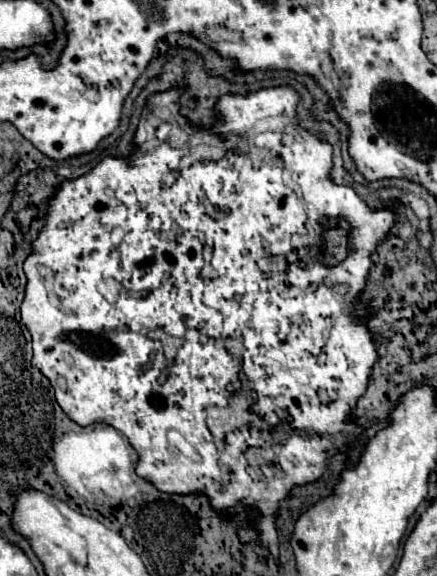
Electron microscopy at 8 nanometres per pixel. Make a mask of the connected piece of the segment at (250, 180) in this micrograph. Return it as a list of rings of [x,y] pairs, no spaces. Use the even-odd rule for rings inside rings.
[[[273,87],[273,89],[261,89],[261,91],[257,91],[257,93],[251,93],[251,95],[247,95],[247,97],[241,97],[241,95],[225,95],[225,97],[221,97],[221,99],[219,99],[219,103],[217,103],[217,111],[219,111],[219,115],[221,115],[221,121],[219,121],[219,123],[215,123],[215,125],[213,125],[213,131],[207,131],[207,133],[203,133],[203,131],[195,131],[195,129],[193,129],[193,127],[191,127],[191,125],[189,125],[189,123],[187,123],[187,119],[185,119],[185,117],[181,117],[181,115],[179,115],[179,105],[177,105],[177,99],[179,99],[179,95],[181,95],[181,89],[171,89],[171,91],[167,91],[167,93],[165,93],[165,101],[163,101],[163,103],[165,103],[165,105],[163,105],[163,109],[165,109],[165,113],[163,113],[163,111],[161,111],[161,113],[159,113],[159,111],[157,111],[157,109],[155,109],[155,107],[151,107],[151,105],[149,105],[149,107],[147,107],[147,109],[143,109],[143,117],[141,117],[141,121],[139,121],[139,127],[137,127],[137,133],[135,133],[135,155],[133,155],[133,157],[131,157],[131,161],[129,161],[129,163],[127,163],[127,161],[121,161],[121,159],[111,159],[111,157],[107,157],[107,159],[103,159],[103,161],[101,161],[101,163],[99,163],[99,165],[97,165],[97,167],[95,167],[95,169],[93,169],[93,171],[91,171],[91,173],[87,173],[87,175],[85,175],[85,177],[79,177],[79,179],[71,179],[71,181],[63,181],[63,183],[61,183],[61,187],[59,187],[59,189],[57,189],[57,195],[55,195],[55,197],[53,197],[53,199],[51,199],[51,201],[49,201],[49,213],[47,213],[47,225],[45,225],[45,227],[43,227],[43,229],[41,229],[41,233],[39,233],[39,237],[37,237],[37,241],[35,241],[35,243],[33,243],[33,253],[31,253],[31,255],[29,255],[29,257],[27,257],[27,261],[25,261],[25,263],[23,263],[23,269],[25,269],[25,275],[27,275],[27,289],[25,289],[25,299],[23,299],[23,305],[21,305],[21,321],[23,321],[23,323],[25,323],[25,325],[27,325],[27,327],[29,327],[29,331],[31,331],[31,335],[33,335],[33,351],[35,351],[35,355],[33,355],[33,359],[31,359],[31,363],[33,363],[33,365],[35,365],[35,367],[39,367],[39,369],[41,369],[41,373],[45,373],[45,377],[49,377],[49,381],[51,381],[51,385],[53,385],[53,389],[55,389],[55,397],[57,397],[57,403],[59,403],[59,405],[61,405],[61,407],[63,407],[63,411],[65,411],[65,413],[67,413],[67,415],[69,415],[69,417],[71,417],[71,419],[73,419],[73,421],[75,421],[75,423],[79,423],[79,425],[89,425],[89,423],[95,423],[95,421],[105,421],[105,423],[109,423],[109,425],[111,425],[111,427],[115,427],[115,429],[119,429],[119,431],[121,431],[121,433],[123,433],[123,435],[125,435],[125,437],[129,437],[129,441],[131,441],[131,445],[133,445],[133,447],[135,447],[135,449],[137,449],[137,453],[139,453],[139,463],[137,463],[137,473],[139,473],[139,475],[141,475],[141,477],[143,477],[143,479],[149,479],[149,481],[151,481],[151,483],[153,483],[153,485],[157,485],[157,489],[161,489],[161,491],[171,491],[171,493],[205,493],[205,495],[207,495],[207,497],[213,497],[213,505],[217,505],[217,509],[227,509],[227,507],[229,507],[229,513],[233,513],[233,519],[235,519],[235,521],[237,521],[237,523],[243,523],[243,519],[245,519],[245,507],[249,507],[249,505],[251,505],[251,507],[255,507],[255,509],[257,509],[257,511],[259,511],[259,519],[257,519],[257,521],[255,521],[255,523],[257,523],[257,525],[259,525],[259,527],[261,527],[261,541],[263,541],[263,545],[265,545],[265,547],[269,547],[269,551],[271,551],[271,553],[273,553],[273,555],[275,555],[275,557],[277,557],[277,553],[279,553],[279,549],[277,549],[277,543],[279,543],[279,541],[277,541],[277,529],[275,529],[275,515],[277,515],[277,505],[279,505],[279,501],[281,501],[281,499],[285,499],[285,497],[287,497],[287,493],[289,493],[289,491],[291,491],[291,487],[293,487],[293,485],[303,485],[303,483],[309,483],[309,481],[315,481],[315,479],[319,479],[319,477],[321,477],[321,475],[323,475],[323,469],[325,469],[325,463],[327,463],[327,459],[329,459],[329,457],[331,457],[331,455],[333,455],[333,453],[337,453],[337,451],[339,451],[339,449],[341,449],[341,445],[343,445],[343,443],[351,443],[351,441],[353,441],[353,439],[355,439],[355,437],[357,437],[357,433],[361,433],[361,429],[359,429],[359,427],[357,427],[357,425],[355,425],[355,423],[345,423],[345,419],[347,419],[347,413],[349,413],[349,411],[351,411],[351,409],[353,409],[353,405],[355,405],[355,403],[357,403],[357,399],[359,399],[359,397],[361,397],[361,393],[365,393],[365,385],[367,385],[367,377],[369,377],[369,373],[371,373],[371,367],[373,367],[373,363],[375,363],[375,361],[377,361],[377,353],[375,353],[375,345],[373,345],[373,341],[371,341],[371,335],[369,335],[369,331],[367,331],[367,327],[365,327],[365,325],[363,325],[363,323],[361,323],[361,321],[359,321],[359,319],[353,319],[353,317],[351,317],[351,315],[349,315],[349,309],[351,309],[351,303],[353,303],[353,299],[355,299],[355,297],[357,297],[357,295],[359,295],[359,293],[361,293],[361,289],[363,289],[363,287],[365,287],[365,277],[367,277],[367,273],[369,273],[369,265],[371,265],[371,261],[369,261],[369,255],[371,255],[371,251],[373,251],[373,249],[375,249],[375,247],[377,247],[377,245],[379,245],[379,241],[383,241],[383,239],[385,239],[385,237],[387,237],[387,231],[389,231],[389,227],[391,227],[391,225],[393,225],[393,221],[395,221],[395,213],[393,213],[393,211],[387,211],[387,209],[385,209],[385,211],[371,211],[371,209],[369,209],[369,207],[367,207],[367,205],[365,205],[365,203],[363,203],[363,201],[361,201],[361,199],[359,199],[359,197],[357,197],[357,195],[355,195],[355,191],[353,191],[353,189],[351,189],[351,187],[339,187],[339,185],[335,185],[335,183],[333,183],[333,181],[331,181],[331,179],[329,179],[329,173],[327,173],[327,171],[329,171],[329,169],[331,169],[331,145],[327,145],[327,143],[323,143],[323,141],[319,141],[319,139],[317,139],[317,137],[313,137],[313,135],[309,135],[309,133],[307,133],[307,131],[303,131],[303,129],[301,129],[301,127],[297,127],[297,117],[295,117],[295,107],[297,107],[297,99],[299,99],[299,97],[297,97],[297,95],[295,95],[295,91],[291,91],[291,89],[289,89],[289,87]],[[321,213],[327,213],[327,215],[331,215],[331,225],[335,225],[335,219],[337,219],[337,217],[343,217],[343,219],[345,219],[345,221],[347,221],[347,223],[349,223],[349,225],[351,225],[351,227],[353,227],[353,233],[351,233],[351,237],[349,237],[349,243],[351,243],[351,253],[349,253],[349,257],[347,257],[347,259],[345,259],[345,261],[343,261],[343,263],[341,263],[341,265],[337,265],[337,267],[333,267],[333,269],[327,269],[327,267],[323,267],[323,265],[319,265],[319,263],[317,263],[317,261],[315,261],[315,257],[311,257],[311,255],[309,255],[309,247],[305,247],[305,245],[303,245],[303,243],[305,243],[305,241],[307,241],[307,239],[305,239],[305,237],[313,237],[313,235],[317,235],[317,231],[319,231],[319,233],[321,233],[321,229],[323,229],[323,227],[321,227],[321,225],[319,225],[319,221],[317,221],[317,219],[319,219],[319,215],[321,215]],[[205,251],[207,251],[207,253],[211,253],[211,259],[209,259],[209,263],[211,263],[211,267],[213,267],[213,269],[219,269],[219,275],[217,275],[217,277],[215,277],[215,279],[203,279],[203,277],[201,277],[201,269],[203,269],[203,265],[205,265]],[[235,269],[245,269],[245,279],[241,279],[241,277],[239,277],[239,273],[237,273],[237,271],[235,271]],[[293,311],[301,311],[301,313],[303,313],[303,315],[301,315],[301,317],[303,317],[303,325],[293,325],[293,321],[291,321],[291,317],[293,317]],[[225,339],[239,339],[239,341],[241,341],[241,343],[243,343],[243,347],[245,347],[245,351],[243,351],[243,357],[241,357],[241,361],[243,361],[243,365],[239,365],[239,363],[237,363],[237,361],[233,361],[233,359],[231,359],[231,355],[229,355],[229,353],[225,353]],[[239,375],[241,375],[241,377],[245,377],[245,379],[249,379],[249,387],[251,387],[251,389],[253,389],[253,391],[255,391],[255,393],[257,393],[257,403],[255,403],[255,413],[259,413],[259,415],[261,415],[261,417],[263,417],[263,419],[265,419],[265,421],[267,421],[267,423],[269,423],[269,425],[271,425],[271,429],[269,429],[269,431],[259,431],[259,429],[251,429],[251,427],[243,427],[243,429],[237,429],[237,431],[233,431],[233,433],[229,433],[229,435],[227,435],[227,437],[225,437],[225,447],[223,447],[223,449],[217,449],[217,447],[215,447],[215,443],[213,443],[213,437],[211,437],[211,431],[209,431],[209,429],[207,429],[207,425],[205,425],[205,409],[207,409],[207,407],[209,407],[209,405],[225,405],[225,403],[227,403],[227,393],[229,393],[229,389],[231,389],[231,381],[235,381],[235,379],[237,379],[237,377],[239,377]],[[273,431],[277,431],[277,433],[279,433],[279,435],[281,435],[281,439],[279,439],[279,441],[277,441],[277,439],[275,439],[275,437],[273,437]],[[231,435],[235,435],[235,443],[233,443],[233,441],[231,441],[231,439],[229,439],[229,437],[231,437]],[[277,445],[281,445],[281,449],[277,449],[277,451],[275,451],[275,457],[271,457],[271,459],[265,459],[265,461],[263,461],[263,459],[261,459],[261,463],[255,463],[255,461],[247,461],[247,459],[245,459],[245,451],[247,451],[247,449],[251,449],[251,447],[255,447],[255,449],[275,449],[275,447],[277,447]]]

